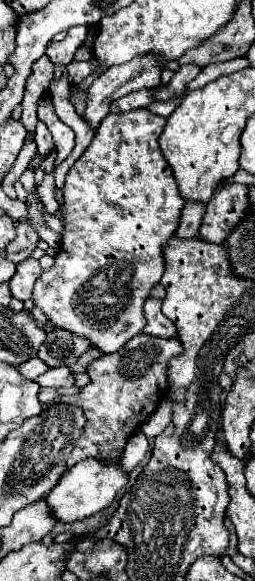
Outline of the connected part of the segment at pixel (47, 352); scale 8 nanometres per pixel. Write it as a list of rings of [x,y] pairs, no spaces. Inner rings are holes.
[[[52,329],[48,333],[48,339],[38,349],[38,359],[42,359],[48,367],[70,367],[90,347],[92,345],[86,341],[86,337],[76,337],[76,333],[68,333],[64,329]]]

